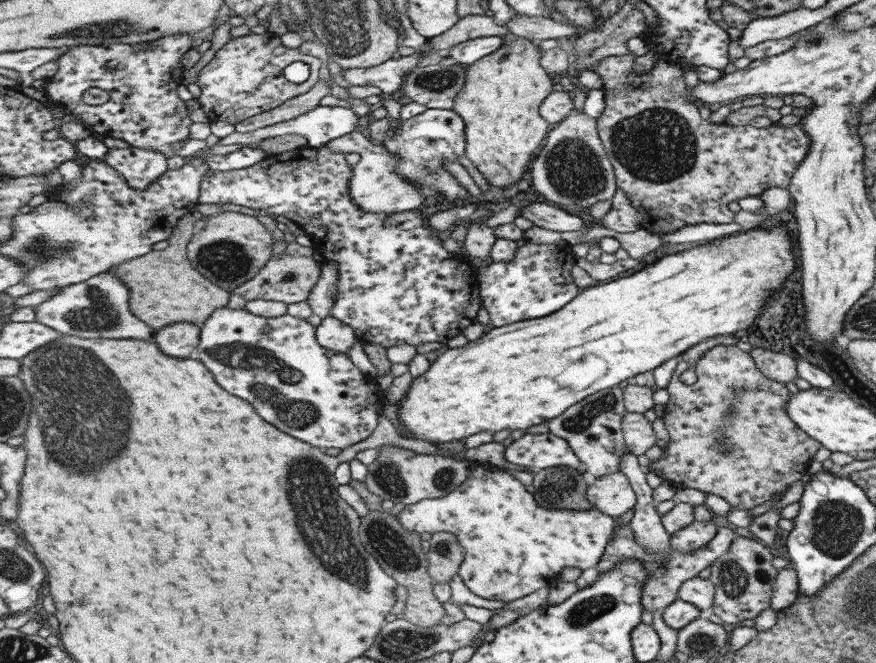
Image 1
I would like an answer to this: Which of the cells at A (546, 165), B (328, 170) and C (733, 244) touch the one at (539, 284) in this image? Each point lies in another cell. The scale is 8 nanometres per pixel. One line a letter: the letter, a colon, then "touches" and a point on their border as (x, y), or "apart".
A: apart
B: touches (480, 290)
C: touches (538, 317)

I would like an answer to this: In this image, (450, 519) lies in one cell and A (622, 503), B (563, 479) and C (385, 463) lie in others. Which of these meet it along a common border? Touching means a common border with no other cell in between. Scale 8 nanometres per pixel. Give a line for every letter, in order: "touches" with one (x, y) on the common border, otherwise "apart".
A: touches (604, 513)
B: touches (559, 509)
C: touches (446, 494)

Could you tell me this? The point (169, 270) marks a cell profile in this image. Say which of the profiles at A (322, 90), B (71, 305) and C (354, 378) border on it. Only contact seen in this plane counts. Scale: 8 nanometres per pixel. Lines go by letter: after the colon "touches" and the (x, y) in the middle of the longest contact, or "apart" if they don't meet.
A: apart
B: touches (129, 302)
C: touches (212, 313)

